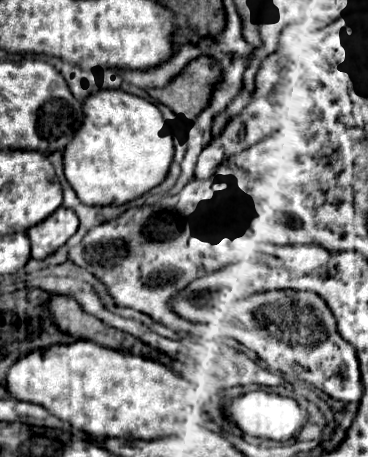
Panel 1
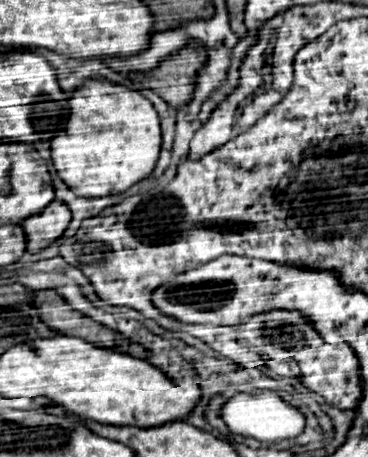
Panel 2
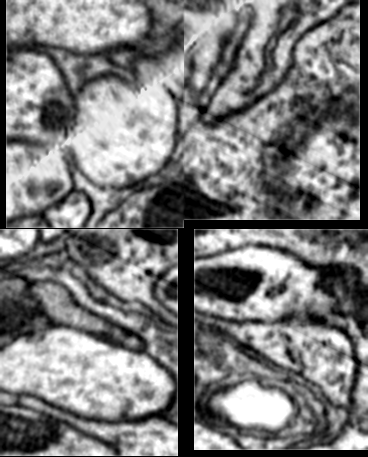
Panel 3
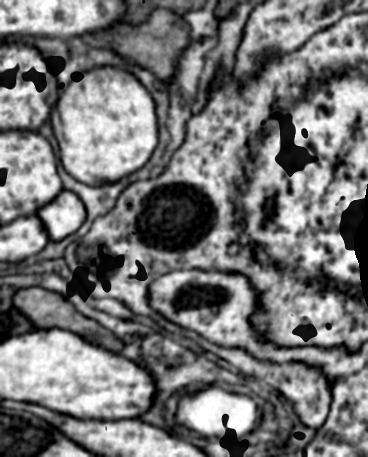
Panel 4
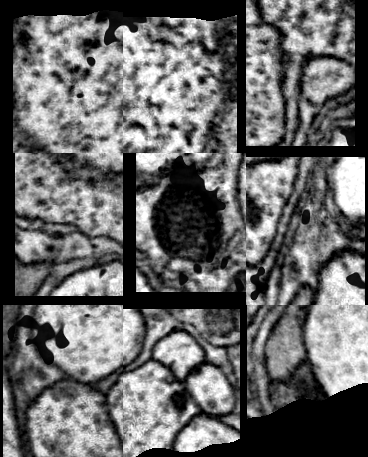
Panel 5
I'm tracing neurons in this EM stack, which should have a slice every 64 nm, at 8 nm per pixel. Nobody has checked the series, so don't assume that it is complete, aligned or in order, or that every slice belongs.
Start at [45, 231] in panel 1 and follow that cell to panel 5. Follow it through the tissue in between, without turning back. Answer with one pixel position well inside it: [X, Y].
[179, 352]

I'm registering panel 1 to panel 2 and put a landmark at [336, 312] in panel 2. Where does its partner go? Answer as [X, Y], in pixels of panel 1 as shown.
[348, 303]

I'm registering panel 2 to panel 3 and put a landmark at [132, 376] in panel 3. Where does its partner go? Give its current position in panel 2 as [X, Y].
[124, 383]

